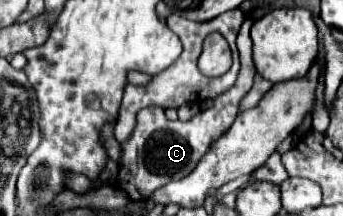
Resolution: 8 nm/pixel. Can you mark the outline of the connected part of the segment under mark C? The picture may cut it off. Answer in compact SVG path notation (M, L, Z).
M246 17L238 32L237 47L241 63L238 80L228 92L224 92L220 98L214 100L214 106L210 110L196 114L188 122L168 120L164 114L164 108L160 106L144 108L138 112L132 138L126 144L122 144L122 160L120 160L120 172L118 172L118 178L122 182L120 186L128 192L130 198L148 198L160 186L188 176L196 168L200 158L208 152L212 142L216 142L220 134L224 134L228 126L232 126L236 114L240 112L240 100L252 88L252 80L256 74L256 68L252 62L252 40L250 40L252 24L253 20Z

